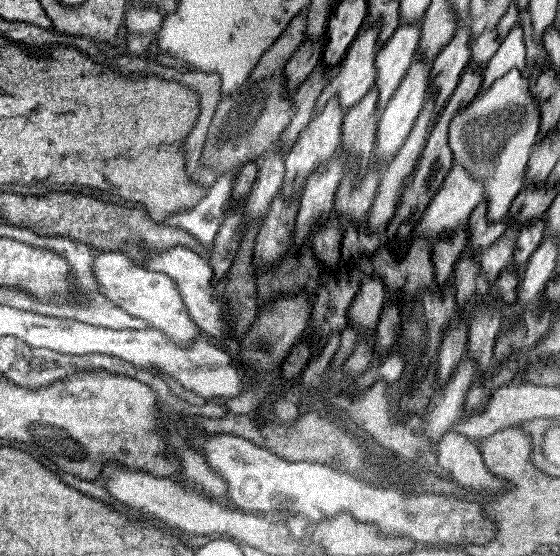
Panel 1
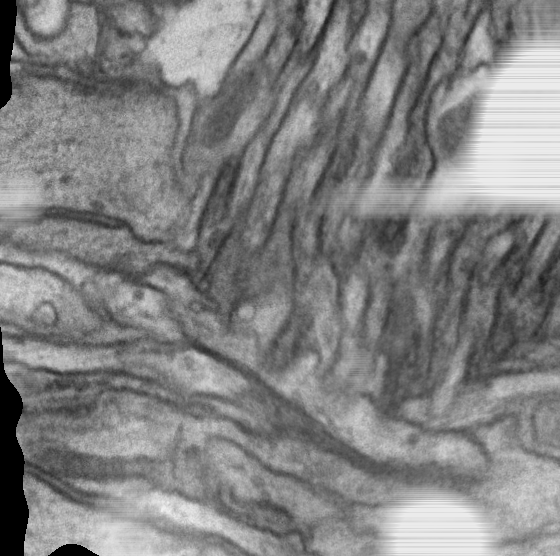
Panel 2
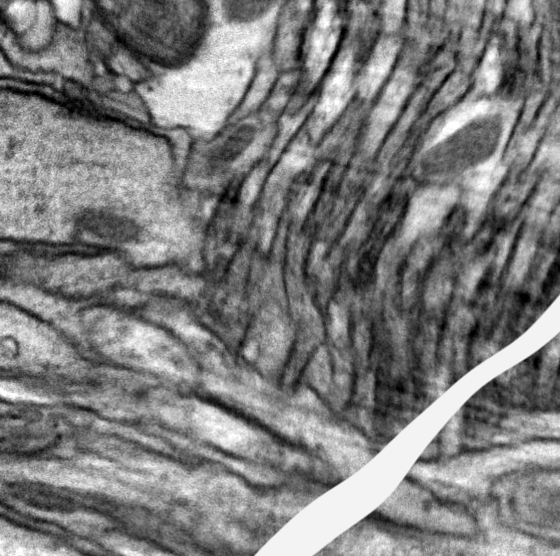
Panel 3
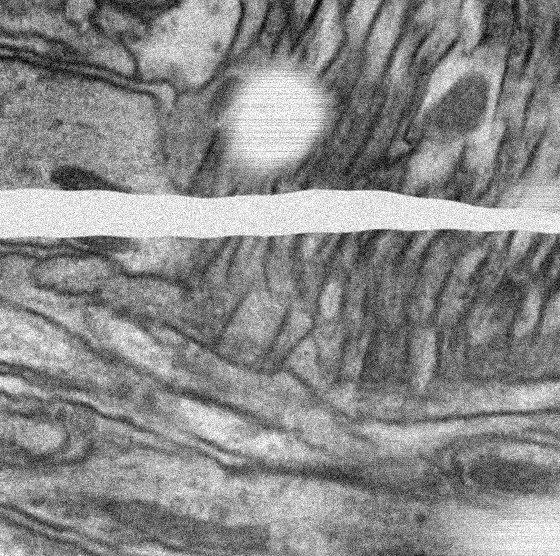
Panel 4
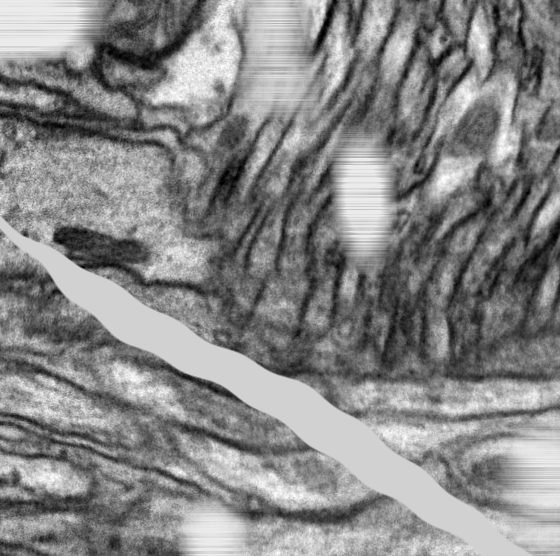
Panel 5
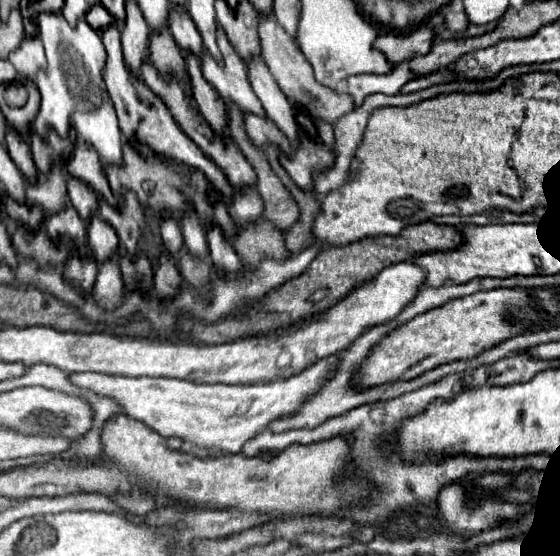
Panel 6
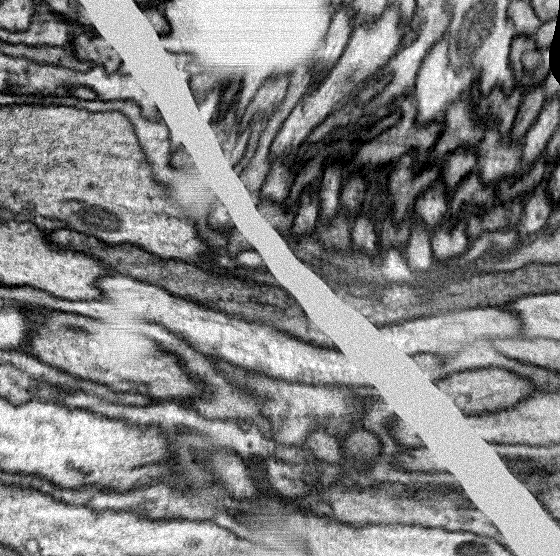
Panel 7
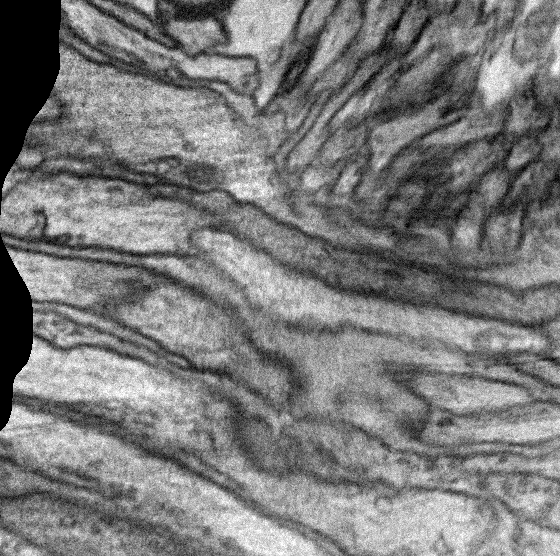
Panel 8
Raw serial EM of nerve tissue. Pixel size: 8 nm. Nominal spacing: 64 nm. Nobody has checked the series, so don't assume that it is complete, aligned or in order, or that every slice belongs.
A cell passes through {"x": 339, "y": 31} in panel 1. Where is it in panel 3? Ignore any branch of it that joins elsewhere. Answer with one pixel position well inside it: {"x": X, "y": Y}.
{"x": 323, "y": 38}

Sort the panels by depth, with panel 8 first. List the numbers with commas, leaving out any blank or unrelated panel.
8, 7, 6, 5, 4, 3, 2, 1

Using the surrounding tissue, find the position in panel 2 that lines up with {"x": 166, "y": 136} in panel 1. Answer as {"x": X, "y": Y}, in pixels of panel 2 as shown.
{"x": 145, "y": 158}

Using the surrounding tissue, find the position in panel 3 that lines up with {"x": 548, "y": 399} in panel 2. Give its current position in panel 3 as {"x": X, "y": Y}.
{"x": 542, "y": 477}

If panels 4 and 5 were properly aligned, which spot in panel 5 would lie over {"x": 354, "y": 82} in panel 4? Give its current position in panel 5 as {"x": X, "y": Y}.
{"x": 360, "y": 119}

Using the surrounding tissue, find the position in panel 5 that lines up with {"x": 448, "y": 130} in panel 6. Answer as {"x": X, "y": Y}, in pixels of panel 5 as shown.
{"x": 81, "y": 174}

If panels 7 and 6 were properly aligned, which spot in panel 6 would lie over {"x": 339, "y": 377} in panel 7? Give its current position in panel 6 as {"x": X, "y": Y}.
{"x": 171, "y": 368}

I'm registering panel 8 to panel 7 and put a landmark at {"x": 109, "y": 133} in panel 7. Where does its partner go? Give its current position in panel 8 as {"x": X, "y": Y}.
{"x": 200, "y": 103}

